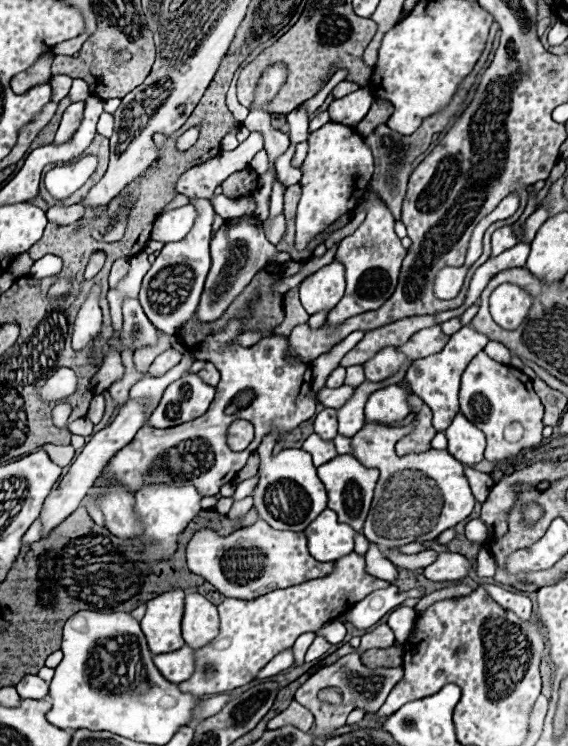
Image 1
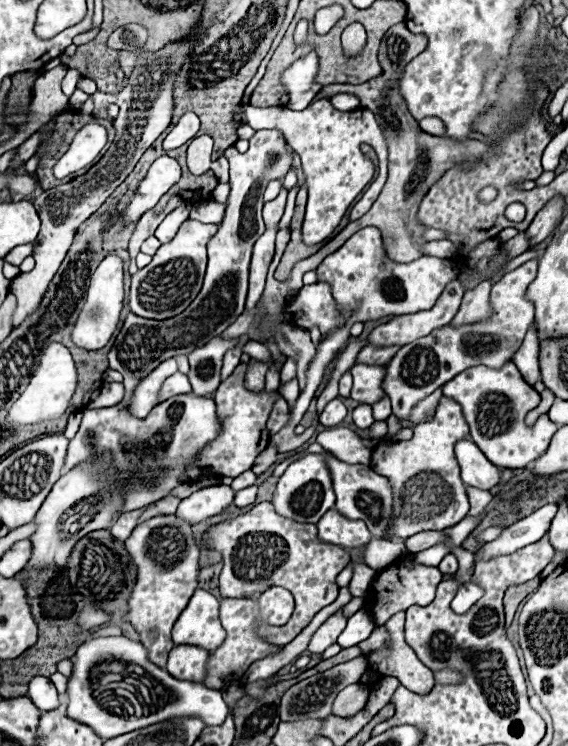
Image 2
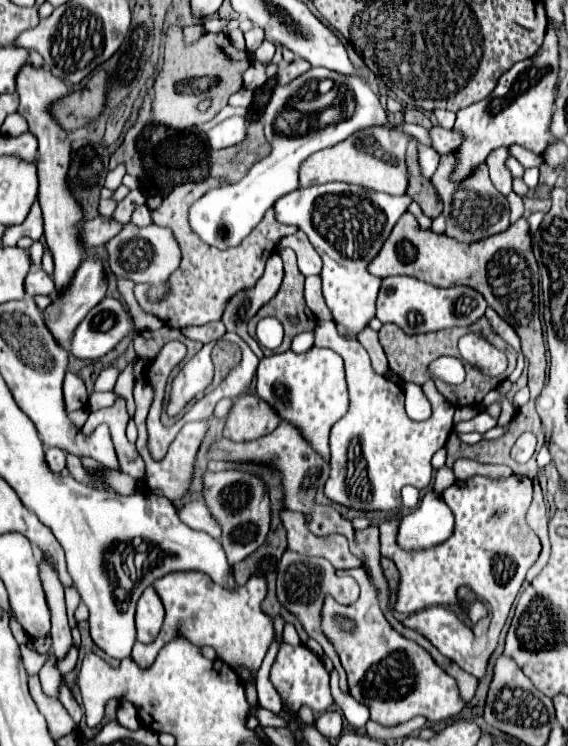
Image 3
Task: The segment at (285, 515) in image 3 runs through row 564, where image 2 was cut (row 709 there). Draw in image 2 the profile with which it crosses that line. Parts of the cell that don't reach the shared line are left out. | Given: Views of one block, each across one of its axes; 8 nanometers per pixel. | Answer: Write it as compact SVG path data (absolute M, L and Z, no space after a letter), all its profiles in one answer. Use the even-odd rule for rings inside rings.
M350 684L336 696L336 702L334 702L336 716L346 718L360 712L366 706L366 700L368 700L368 692L362 688L362 684Z

